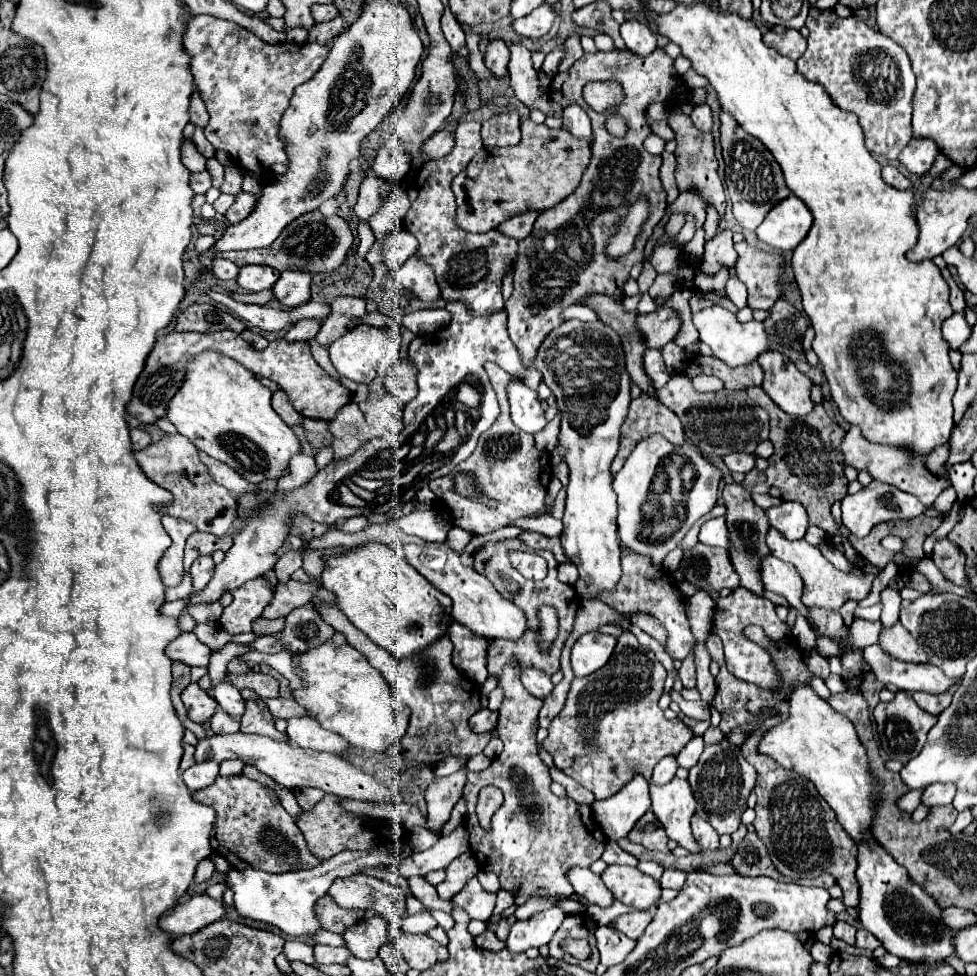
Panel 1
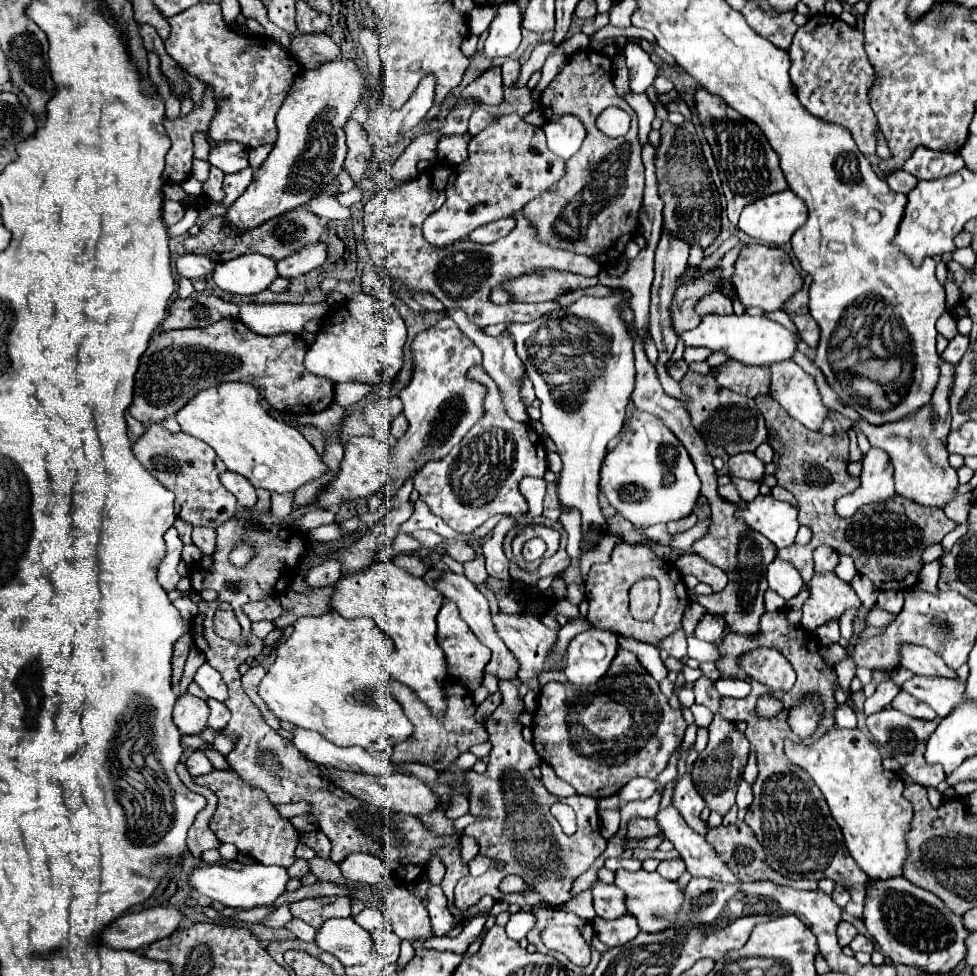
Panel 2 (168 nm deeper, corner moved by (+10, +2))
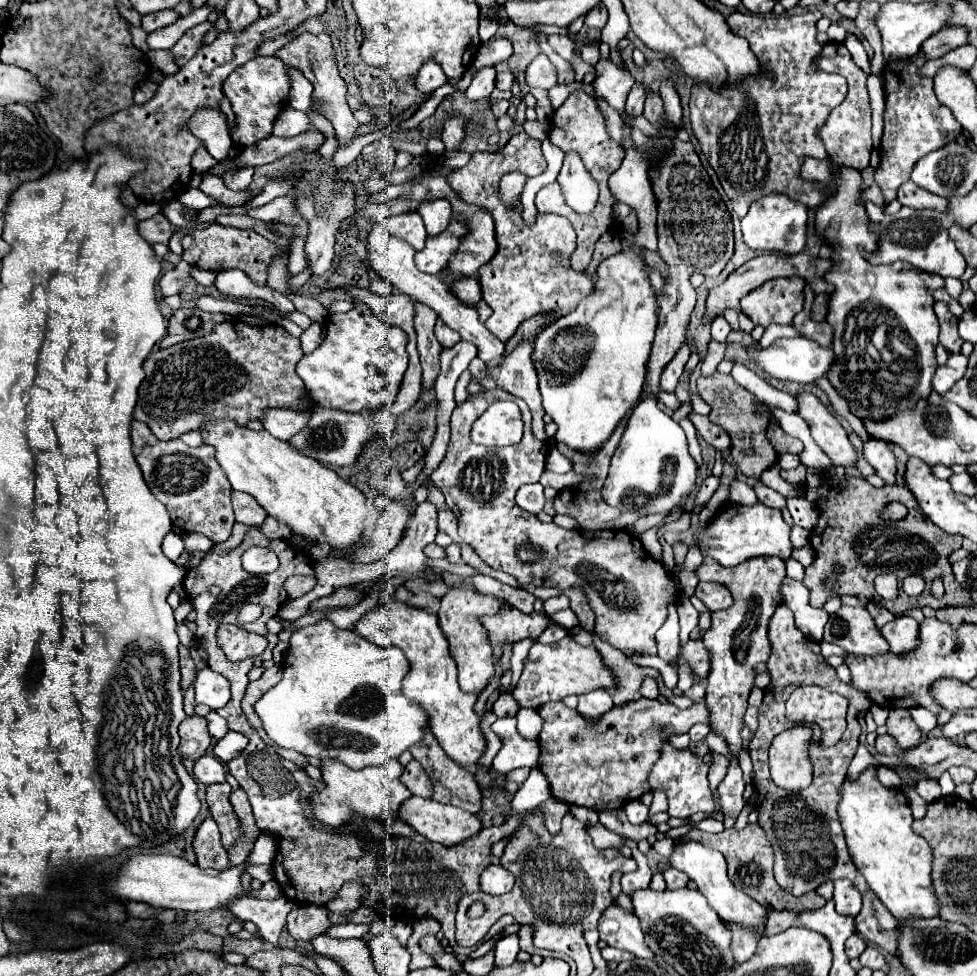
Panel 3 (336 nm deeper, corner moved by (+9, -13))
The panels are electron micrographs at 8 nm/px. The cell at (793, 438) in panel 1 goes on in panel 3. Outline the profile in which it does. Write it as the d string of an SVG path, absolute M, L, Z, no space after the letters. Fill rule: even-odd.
M847 476L847 488L841 490L841 484L821 484L817 488L817 510L819 518L815 528L811 530L811 546L815 548L815 562L805 568L803 584L811 592L811 606L821 608L827 600L827 594L823 590L823 578L831 572L833 564L841 564L845 570L835 586L837 594L853 594L853 596L865 596L871 602L879 602L885 606L891 614L901 614L907 608L941 608L955 602L955 588L951 566L947 562L949 554L961 548L961 536L951 536L943 532L941 528L935 528L931 520L919 512L919 506L915 504L915 498L903 488L903 486L883 486L875 488L867 484L863 478ZM889 502L901 502L907 506L907 516L901 520L883 520L881 512ZM883 572L897 574L899 582L903 582L905 576L919 574L925 578L925 590L919 594L919 598L907 596L903 590L899 590L899 598L893 602L883 602L883 598L875 592L873 580L875 576ZM935 578L941 578L945 582L945 594L943 598L935 598L931 594L931 582Z

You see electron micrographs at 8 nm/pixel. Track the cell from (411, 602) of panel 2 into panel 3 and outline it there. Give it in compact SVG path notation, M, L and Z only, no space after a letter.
M405 602L379 604L355 622L355 632L377 646L397 646L405 652L411 664L401 686L405 698L417 702L427 712L429 728L439 740L439 746L445 750L445 754L463 768L467 768L477 782L481 782L483 786L491 786L491 774L477 768L477 760L485 752L485 736L479 728L479 718L473 712L477 694L467 694L459 688L457 668L451 660L449 644L439 628L437 614L429 614L423 608L415 608Z

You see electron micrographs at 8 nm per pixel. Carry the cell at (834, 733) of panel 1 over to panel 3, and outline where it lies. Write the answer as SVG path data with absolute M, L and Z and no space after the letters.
M869 766L855 780L845 778L839 796L837 812L851 860L877 898L895 918L937 916L939 902L931 886L931 848L911 828L913 816L905 794L885 788L877 780L877 768Z

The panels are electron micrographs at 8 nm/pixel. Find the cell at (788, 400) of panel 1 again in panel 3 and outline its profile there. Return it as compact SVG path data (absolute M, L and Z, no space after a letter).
M807 390L795 394L797 414L809 424L811 436L817 446L843 468L855 466L855 450L847 438L847 432L839 420L819 402L819 398Z

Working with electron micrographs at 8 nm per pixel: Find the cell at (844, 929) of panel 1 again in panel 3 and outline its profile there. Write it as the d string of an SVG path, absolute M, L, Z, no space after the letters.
M853 934L847 942L845 942L845 952L849 958L859 958L859 954L867 948L867 942L859 936L859 934Z

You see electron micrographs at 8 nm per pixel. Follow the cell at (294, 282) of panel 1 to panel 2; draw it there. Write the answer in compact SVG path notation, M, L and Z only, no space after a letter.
M318 241L316 245L306 245L306 249L278 261L278 273L280 277L298 277L308 273L310 269L320 267L326 261L326 243Z

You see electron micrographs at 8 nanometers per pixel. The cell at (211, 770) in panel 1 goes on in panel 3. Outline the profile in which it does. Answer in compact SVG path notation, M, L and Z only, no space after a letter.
M201 756L193 766L193 778L205 786L225 782L225 768L215 756Z

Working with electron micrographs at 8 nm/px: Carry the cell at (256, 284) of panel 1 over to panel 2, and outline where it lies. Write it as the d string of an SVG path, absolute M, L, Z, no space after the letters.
M244 253L226 263L216 263L214 283L228 293L256 295L278 277L276 263L258 253Z

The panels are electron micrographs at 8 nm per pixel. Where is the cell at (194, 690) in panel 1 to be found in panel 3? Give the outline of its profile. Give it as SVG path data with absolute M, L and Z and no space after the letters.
M187 716L179 726L179 736L181 736L181 744L177 750L181 758L197 760L205 754L205 750L211 744L207 722L201 716Z

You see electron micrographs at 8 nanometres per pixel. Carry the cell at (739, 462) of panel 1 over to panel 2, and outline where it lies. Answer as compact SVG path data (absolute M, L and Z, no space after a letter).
M740 453L740 455L730 457L728 467L730 467L730 473L742 479L760 483L764 477L764 463L754 453Z

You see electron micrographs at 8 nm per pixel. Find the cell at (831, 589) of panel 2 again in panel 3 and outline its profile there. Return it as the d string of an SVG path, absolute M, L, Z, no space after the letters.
M841 606L837 616L831 616L831 620L825 624L823 640L833 642L845 648L847 654L855 656L875 656L889 650L865 608Z

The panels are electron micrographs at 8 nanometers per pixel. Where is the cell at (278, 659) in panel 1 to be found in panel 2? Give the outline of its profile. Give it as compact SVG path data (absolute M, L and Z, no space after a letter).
M204 663L198 671L194 681L198 683L198 687L212 699L216 701L226 701L228 693L226 693L226 683L222 681L222 675L208 663Z

